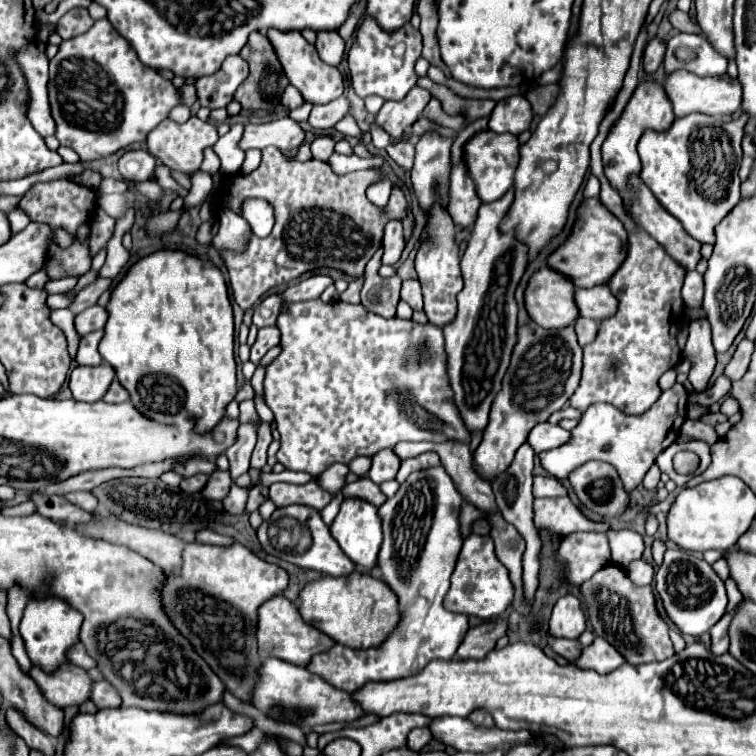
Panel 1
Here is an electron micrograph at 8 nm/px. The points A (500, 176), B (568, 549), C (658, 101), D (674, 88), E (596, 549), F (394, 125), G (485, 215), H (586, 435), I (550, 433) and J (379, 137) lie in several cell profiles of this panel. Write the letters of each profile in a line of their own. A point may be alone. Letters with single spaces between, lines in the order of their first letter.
A
B E
C
D
F
G
H
I
J

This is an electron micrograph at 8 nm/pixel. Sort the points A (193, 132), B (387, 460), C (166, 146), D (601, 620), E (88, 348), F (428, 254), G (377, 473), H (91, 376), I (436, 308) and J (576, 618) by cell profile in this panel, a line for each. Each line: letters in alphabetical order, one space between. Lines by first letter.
A C
B G
D
E
F I
H
J

